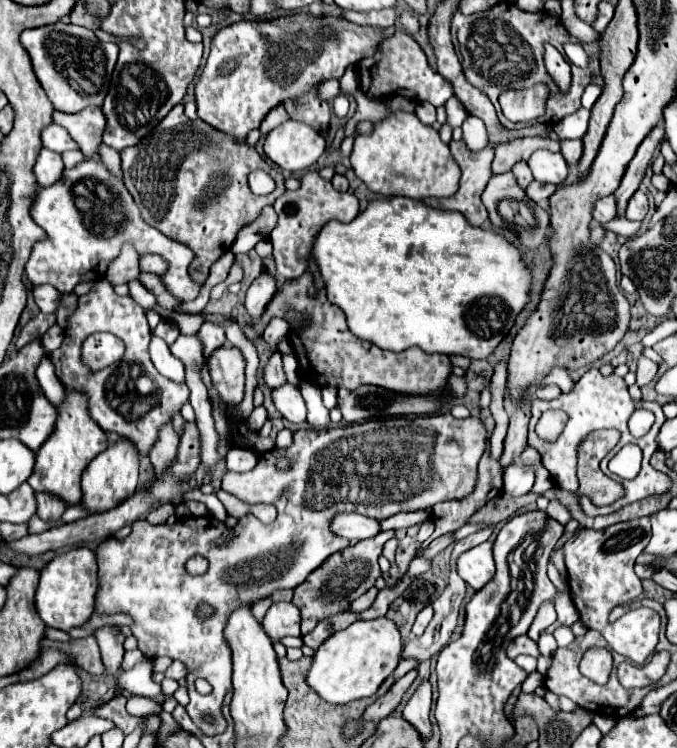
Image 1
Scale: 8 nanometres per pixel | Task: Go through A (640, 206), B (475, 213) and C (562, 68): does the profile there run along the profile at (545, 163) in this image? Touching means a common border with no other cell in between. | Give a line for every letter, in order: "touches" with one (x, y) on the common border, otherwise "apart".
A: apart
B: apart
C: apart

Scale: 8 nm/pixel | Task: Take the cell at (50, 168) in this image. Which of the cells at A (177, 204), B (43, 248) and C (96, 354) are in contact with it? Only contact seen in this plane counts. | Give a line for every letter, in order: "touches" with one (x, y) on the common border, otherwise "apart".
A: apart
B: touches (54, 182)
C: apart

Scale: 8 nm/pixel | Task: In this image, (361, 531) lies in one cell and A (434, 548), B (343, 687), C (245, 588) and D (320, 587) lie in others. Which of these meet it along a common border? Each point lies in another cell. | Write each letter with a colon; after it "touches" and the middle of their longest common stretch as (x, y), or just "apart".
A: apart
B: apart
C: touches (348, 512)
D: touches (371, 537)

